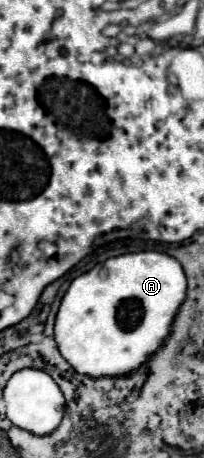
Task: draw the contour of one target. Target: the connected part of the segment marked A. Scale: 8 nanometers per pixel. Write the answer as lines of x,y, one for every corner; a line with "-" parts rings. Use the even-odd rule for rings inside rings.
133,252
97,264
77,276
61,300
55,318
61,356
89,378
129,376
169,338
185,290
187,278
181,264
163,252

